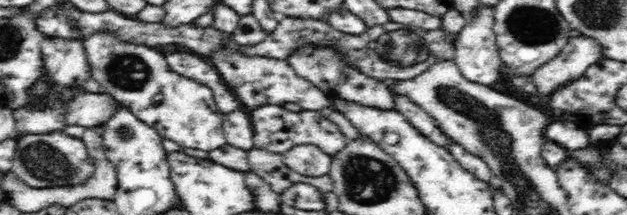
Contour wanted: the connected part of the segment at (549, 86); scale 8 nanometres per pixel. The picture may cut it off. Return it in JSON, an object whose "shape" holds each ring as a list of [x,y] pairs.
{"shape":[[[570,38],[568,45],[561,49],[554,61],[546,62],[534,73],[534,83],[538,85],[540,93],[554,93],[556,87],[564,87],[582,77],[586,69],[600,57],[600,45],[594,39]]]}

